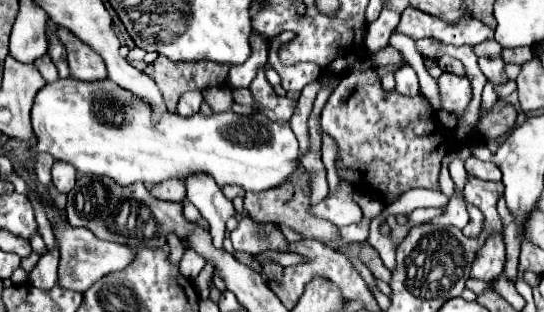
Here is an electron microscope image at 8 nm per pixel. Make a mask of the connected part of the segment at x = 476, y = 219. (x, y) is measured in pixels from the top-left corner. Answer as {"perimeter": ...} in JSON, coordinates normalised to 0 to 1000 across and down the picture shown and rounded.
{"perimeter":[[[858,657],[858,676],[862,676],[862,715],[851,728],[849,744],[855,760],[873,766],[888,740],[888,683],[881,683],[881,670],[869,657]]]}

